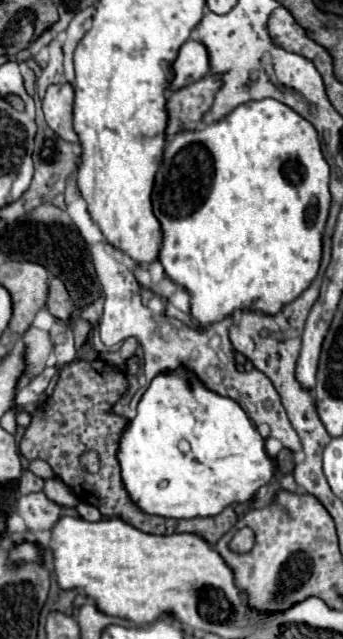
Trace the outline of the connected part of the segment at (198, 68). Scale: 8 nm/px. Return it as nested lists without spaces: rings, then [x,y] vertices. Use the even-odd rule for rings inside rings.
[[[187,40],[173,62],[173,82],[171,90],[183,88],[183,84],[193,84],[195,80],[201,80],[209,72],[209,58],[207,50],[197,40]]]

